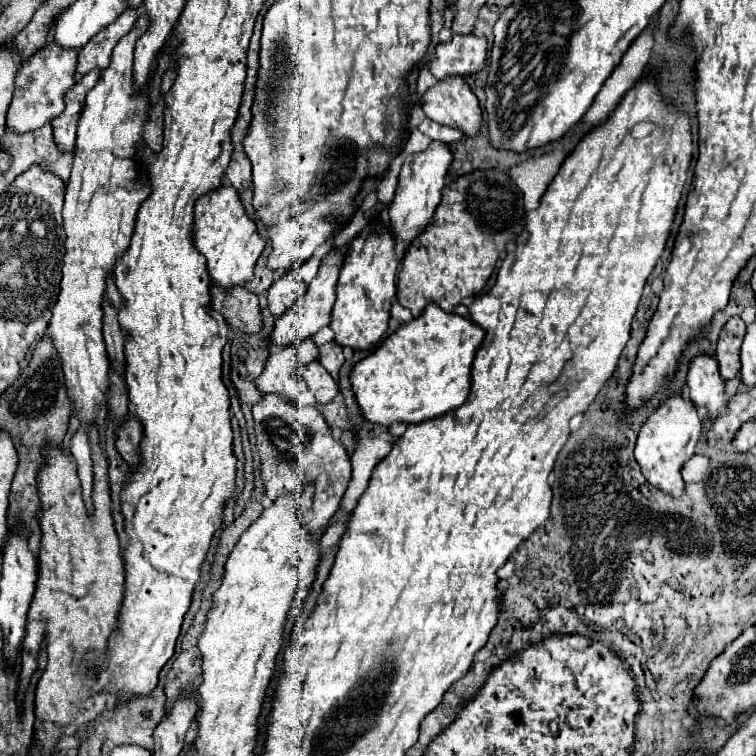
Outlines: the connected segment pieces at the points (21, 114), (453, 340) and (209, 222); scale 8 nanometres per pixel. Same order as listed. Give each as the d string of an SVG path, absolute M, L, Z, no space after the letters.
M51 40L43 46L43 50L39 50L39 54L33 54L29 60L25 60L15 80L15 96L7 112L9 130L15 132L35 130L63 112L63 96L77 82L75 80L77 56L79 50L59 50L59 46L55 46L55 42Z
M429 304L419 318L413 318L411 322L399 326L391 336L387 336L381 342L381 346L375 352L371 352L353 368L351 384L363 416L369 422L391 426L395 422L415 424L457 410L457 406L461 406L469 396L471 360L479 350L483 338L485 330L475 326L475 322L469 322L469 318L463 318L459 314L447 314L439 306Z
M223 184L221 188L203 194L195 202L191 232L195 248L207 258L207 270L215 286L229 292L235 286L245 286L255 276L253 270L265 248L265 240L257 234L255 222L245 214L245 208L233 186Z

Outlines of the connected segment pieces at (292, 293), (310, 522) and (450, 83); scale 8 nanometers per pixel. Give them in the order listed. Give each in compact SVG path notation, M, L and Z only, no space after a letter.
M295 272L283 274L279 280L273 282L269 288L269 310L273 316L283 316L303 294L307 292L307 284L301 282Z
M267 394L253 406L257 450L261 456L261 474L269 500L287 492L299 492L303 482L317 482L313 510L299 512L299 520L307 530L323 530L341 504L351 480L351 462L339 440L333 438L323 414L315 406L287 402L279 394Z
M449 76L431 86L423 96L423 112L437 124L461 130L465 136L477 136L483 124L481 106L469 84L461 76Z

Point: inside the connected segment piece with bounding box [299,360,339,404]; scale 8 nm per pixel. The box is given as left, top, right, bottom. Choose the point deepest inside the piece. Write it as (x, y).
(324, 388)

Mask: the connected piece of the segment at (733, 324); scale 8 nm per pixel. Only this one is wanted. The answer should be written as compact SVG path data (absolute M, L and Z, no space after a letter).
M741 316L731 318L721 330L719 344L717 344L717 364L725 380L733 378L739 372L739 350L741 350L745 332L747 332L747 326L741 320Z

